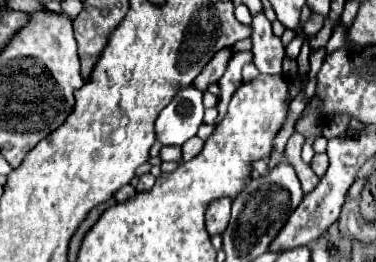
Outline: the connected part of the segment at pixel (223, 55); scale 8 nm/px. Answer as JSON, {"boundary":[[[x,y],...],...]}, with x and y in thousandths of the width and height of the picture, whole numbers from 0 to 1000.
{"boundary":[[[614,176],[609,183],[593,183],[593,191],[582,191],[572,214],[566,214],[566,229],[540,260],[540,275],[519,298],[519,328],[529,336],[529,344],[540,344],[545,351],[545,336],[556,328],[556,321],[566,321],[566,313],[582,313],[588,305],[588,290],[598,282],[598,267],[604,267],[604,244],[609,244],[609,229],[620,221],[620,191],[614,191]]]}

